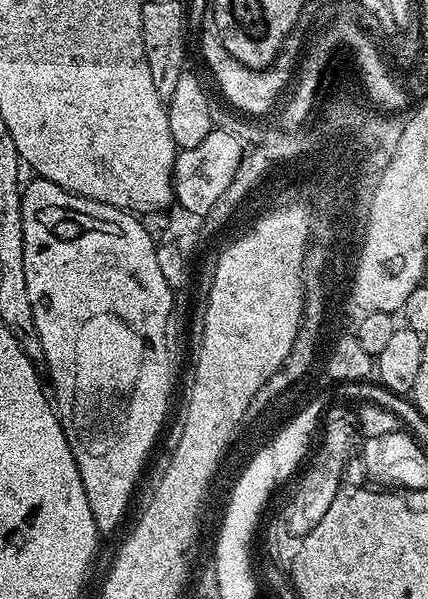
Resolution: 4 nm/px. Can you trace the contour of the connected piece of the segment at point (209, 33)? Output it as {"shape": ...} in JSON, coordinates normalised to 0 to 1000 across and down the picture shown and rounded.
{"shape":[[[491,28],[477,30],[472,42],[472,65],[467,78],[472,82],[472,95],[500,129],[521,162],[551,182],[570,187],[570,192],[589,194],[598,185],[598,165],[626,165],[645,149],[654,149],[654,139],[673,139],[678,125],[696,119],[706,109],[706,97],[713,82],[710,45],[692,40],[682,45],[678,57],[664,65],[661,75],[654,78],[652,90],[633,110],[619,114],[561,112],[533,87],[523,83],[523,77],[514,68],[509,48]]]}

